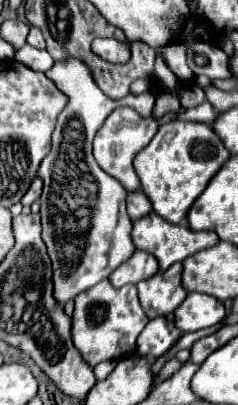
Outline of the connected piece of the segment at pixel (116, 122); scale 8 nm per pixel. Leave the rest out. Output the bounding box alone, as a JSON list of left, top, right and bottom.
[93,108,159,192]

